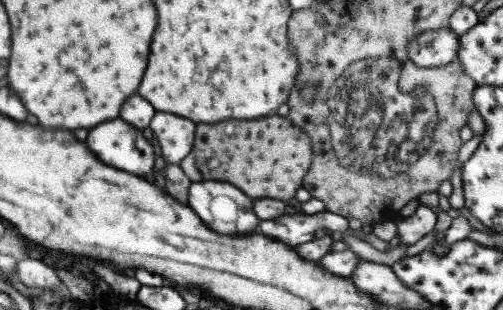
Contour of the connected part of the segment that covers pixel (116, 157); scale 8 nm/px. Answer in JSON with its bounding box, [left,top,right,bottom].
[87,119,155,175]

